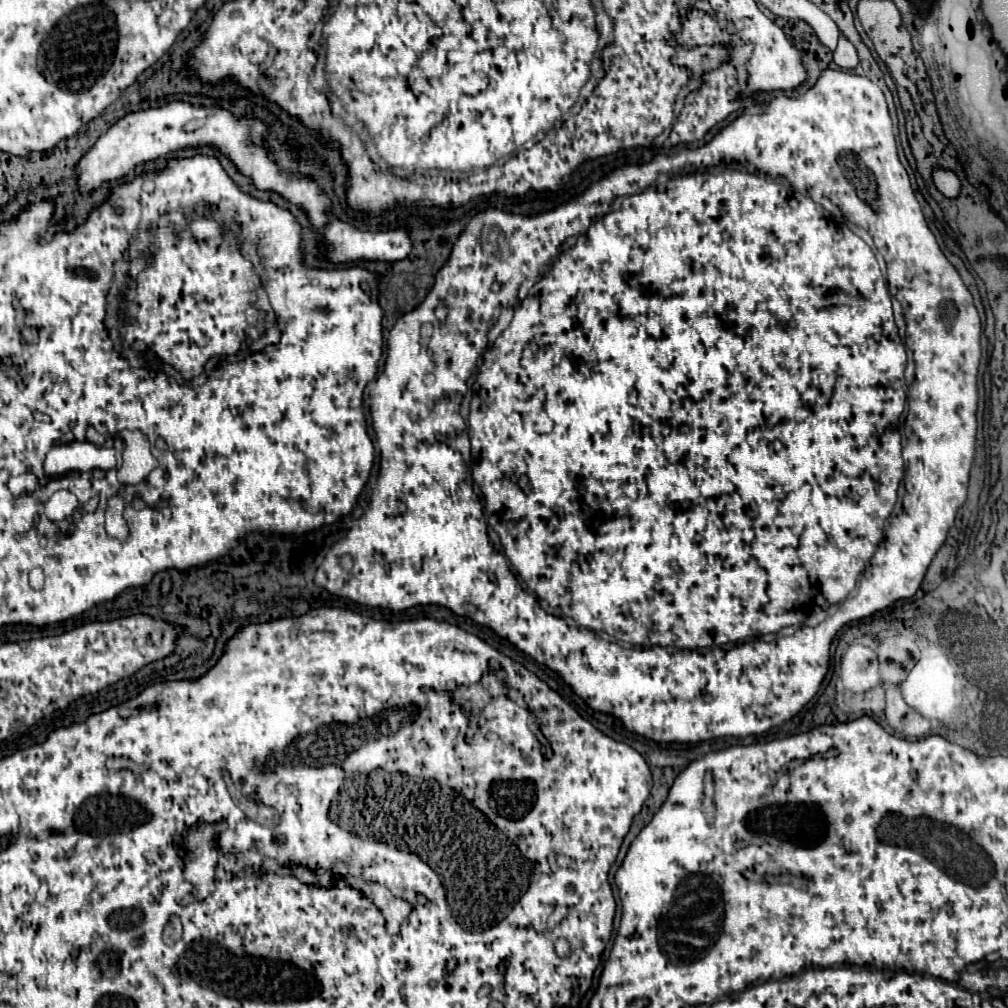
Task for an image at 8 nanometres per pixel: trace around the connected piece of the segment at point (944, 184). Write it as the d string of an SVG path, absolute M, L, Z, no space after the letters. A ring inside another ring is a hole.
M934 171L934 183L946 197L956 197L960 193L960 179L952 171Z

